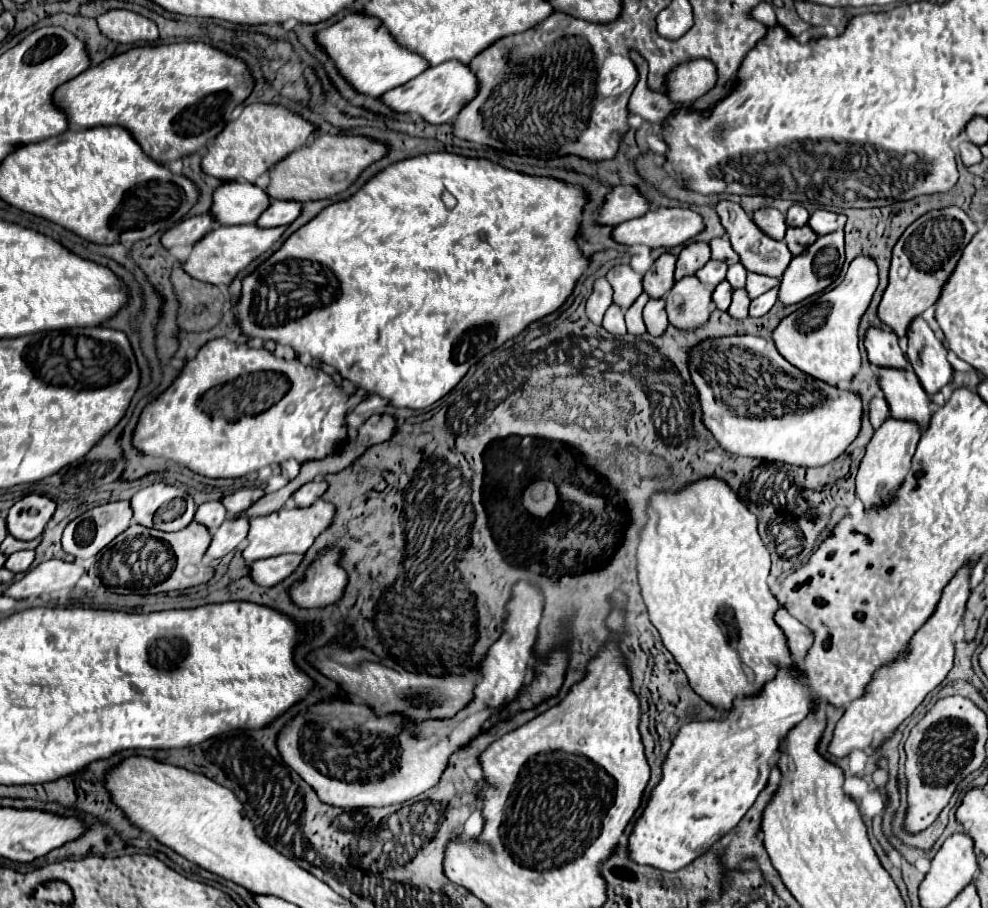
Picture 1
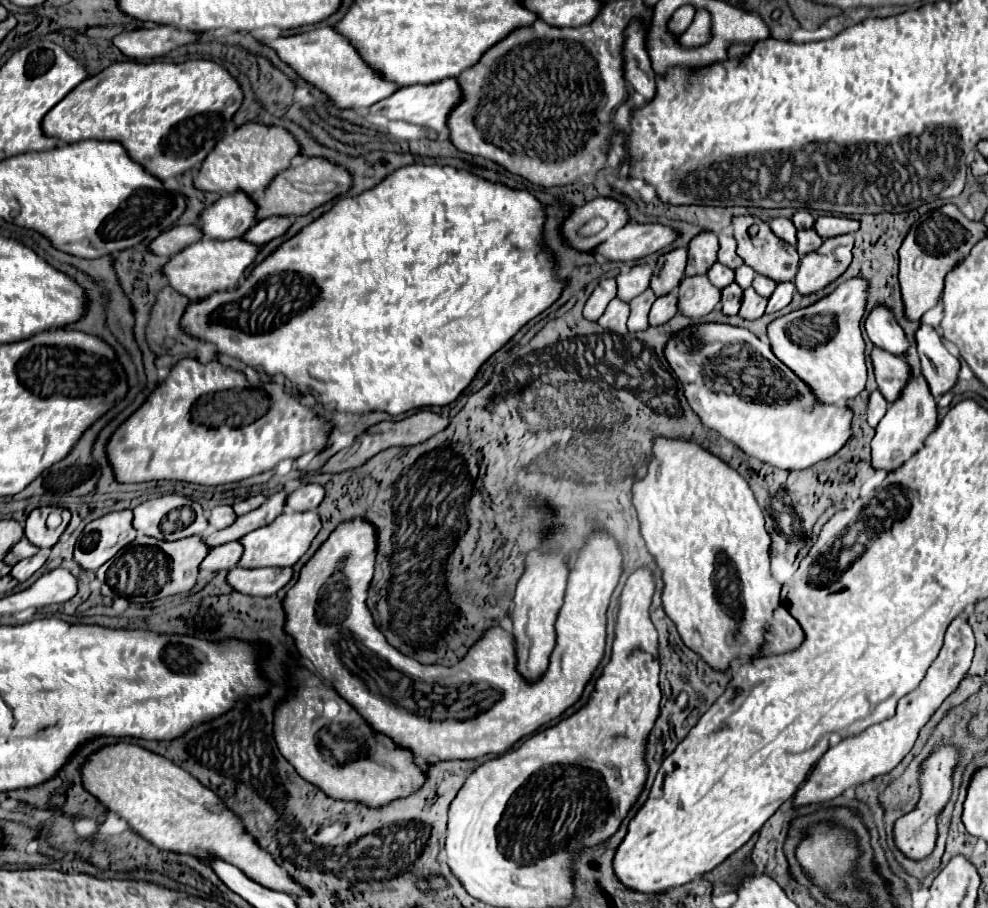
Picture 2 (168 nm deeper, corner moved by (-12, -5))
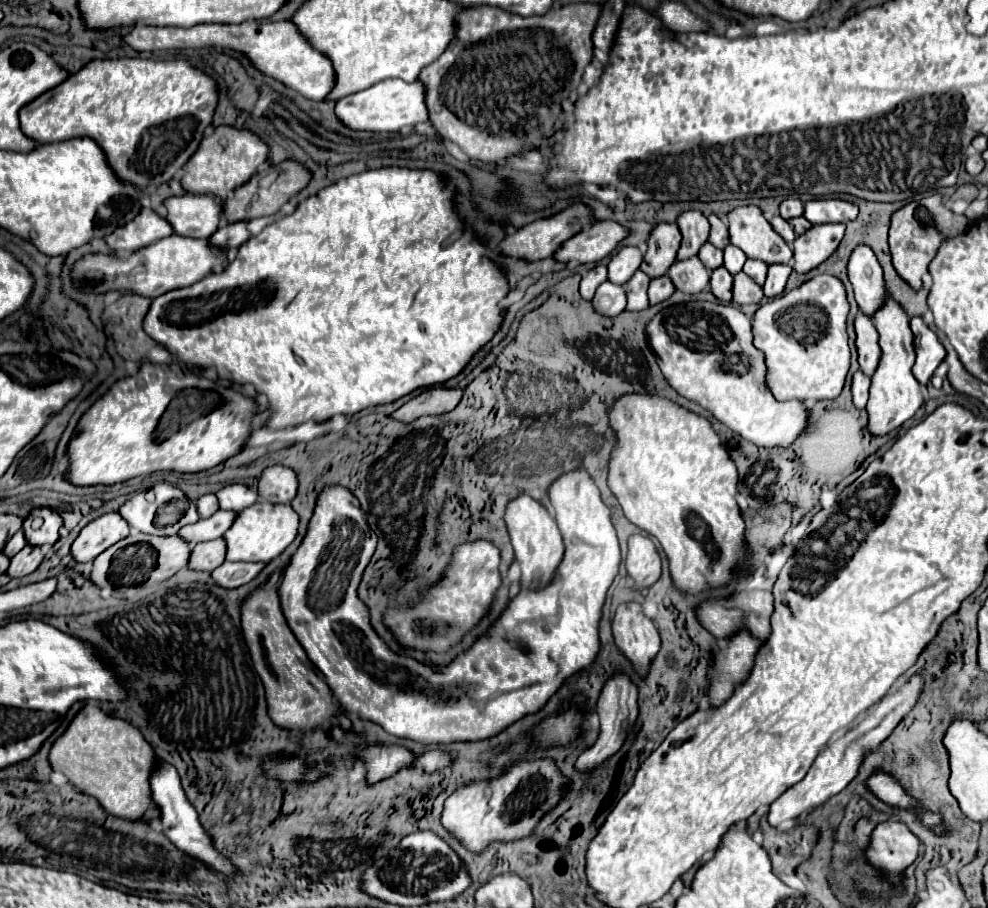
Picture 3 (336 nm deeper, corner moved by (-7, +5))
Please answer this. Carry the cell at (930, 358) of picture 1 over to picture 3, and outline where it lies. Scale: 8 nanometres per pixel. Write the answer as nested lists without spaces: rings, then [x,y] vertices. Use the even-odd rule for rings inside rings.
[[[920,316],[910,320],[910,328],[914,332],[914,348],[916,348],[916,364],[914,364],[914,376],[920,384],[928,384],[940,362],[946,358],[946,350],[936,336],[936,332],[924,324]]]

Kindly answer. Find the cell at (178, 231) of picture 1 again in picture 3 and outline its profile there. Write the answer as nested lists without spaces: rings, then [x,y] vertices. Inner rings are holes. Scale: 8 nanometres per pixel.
[[[144,208],[142,214],[138,214],[138,218],[134,218],[134,222],[128,222],[126,226],[120,226],[118,230],[114,230],[114,234],[110,234],[110,238],[106,238],[108,246],[116,252],[136,252],[142,250],[166,236],[172,236],[174,228],[170,226],[170,222],[162,216],[158,216],[154,210]]]

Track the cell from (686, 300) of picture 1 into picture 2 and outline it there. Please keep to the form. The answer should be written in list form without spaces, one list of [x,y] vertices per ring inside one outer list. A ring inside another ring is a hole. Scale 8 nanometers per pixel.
[[[705,274],[685,276],[679,284],[679,312],[689,318],[701,318],[709,314],[721,298],[721,290],[715,288]]]

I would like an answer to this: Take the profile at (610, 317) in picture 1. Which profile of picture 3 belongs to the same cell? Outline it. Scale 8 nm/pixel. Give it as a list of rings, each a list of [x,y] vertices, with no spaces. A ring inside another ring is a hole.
[[[606,280],[602,286],[598,286],[596,296],[592,300],[592,306],[602,316],[618,316],[626,308],[624,286],[618,286],[618,284],[612,284]]]

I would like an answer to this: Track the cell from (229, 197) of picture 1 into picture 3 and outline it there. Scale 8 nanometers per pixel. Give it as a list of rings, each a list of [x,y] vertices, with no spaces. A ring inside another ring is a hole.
[[[184,194],[166,200],[166,218],[176,234],[192,238],[210,238],[222,218],[222,202],[212,194]]]

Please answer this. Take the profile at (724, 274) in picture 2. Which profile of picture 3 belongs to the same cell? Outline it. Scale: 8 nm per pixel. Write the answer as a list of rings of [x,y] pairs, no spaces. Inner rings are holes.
[[[710,242],[706,246],[702,246],[702,250],[698,252],[698,258],[702,260],[702,264],[712,272],[716,268],[720,268],[724,262],[722,262],[722,250],[718,250],[716,246],[712,246]]]

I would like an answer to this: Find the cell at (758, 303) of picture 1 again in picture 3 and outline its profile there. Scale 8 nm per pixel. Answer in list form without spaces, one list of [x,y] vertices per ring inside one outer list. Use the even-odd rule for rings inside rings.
[[[772,264],[768,268],[768,278],[766,278],[766,284],[764,284],[766,298],[776,298],[784,292],[784,286],[786,286],[790,272],[792,272],[792,268],[786,266],[786,264]]]

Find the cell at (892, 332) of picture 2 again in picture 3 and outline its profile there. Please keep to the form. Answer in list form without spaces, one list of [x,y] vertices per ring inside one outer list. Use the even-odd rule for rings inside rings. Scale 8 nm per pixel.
[[[858,246],[848,262],[848,276],[854,286],[854,296],[860,310],[872,318],[886,302],[886,286],[882,278],[882,266],[878,264],[872,248]]]

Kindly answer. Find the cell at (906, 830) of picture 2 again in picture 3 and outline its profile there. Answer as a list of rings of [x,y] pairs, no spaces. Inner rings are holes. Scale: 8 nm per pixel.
[[[886,820],[872,832],[872,844],[868,860],[880,866],[890,882],[898,882],[902,870],[910,866],[920,850],[920,840],[908,830],[906,824],[896,820]]]

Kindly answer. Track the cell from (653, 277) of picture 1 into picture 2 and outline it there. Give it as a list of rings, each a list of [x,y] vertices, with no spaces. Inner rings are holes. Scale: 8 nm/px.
[[[675,248],[659,258],[649,286],[655,292],[655,296],[665,296],[679,286],[685,272],[685,264],[687,264],[685,248]]]

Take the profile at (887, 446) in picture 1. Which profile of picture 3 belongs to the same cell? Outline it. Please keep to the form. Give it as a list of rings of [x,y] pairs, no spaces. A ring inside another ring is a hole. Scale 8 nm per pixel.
[[[888,296],[884,310],[878,310],[874,316],[874,326],[880,334],[882,346],[882,362],[872,378],[870,386],[870,400],[868,400],[868,430],[874,436],[884,436],[896,428],[900,428],[906,420],[910,420],[916,410],[922,406],[924,398],[920,392],[920,382],[912,374],[914,366],[914,338],[910,330],[910,318],[906,318],[904,310]]]

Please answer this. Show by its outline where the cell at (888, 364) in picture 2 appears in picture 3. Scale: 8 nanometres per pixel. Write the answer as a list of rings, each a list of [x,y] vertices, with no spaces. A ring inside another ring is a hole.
[[[858,312],[854,328],[856,328],[856,346],[858,346],[860,368],[864,374],[868,374],[872,378],[880,364],[880,358],[882,358],[882,350],[878,344],[878,338],[880,338],[878,330],[874,328],[872,320],[866,318],[862,312]]]

